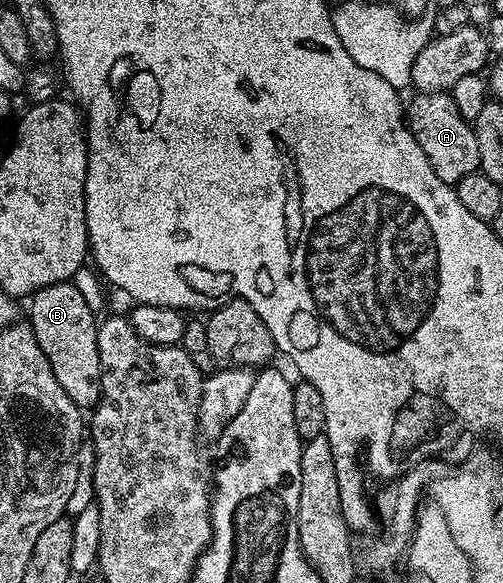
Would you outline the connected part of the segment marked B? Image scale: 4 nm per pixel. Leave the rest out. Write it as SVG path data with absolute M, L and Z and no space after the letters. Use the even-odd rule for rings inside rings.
M78 283L54 284L37 290L29 297L31 317L29 323L45 358L49 358L49 366L53 366L53 378L61 382L61 390L73 398L80 410L94 409L101 394L101 358L97 354L97 319L87 296L78 288Z

